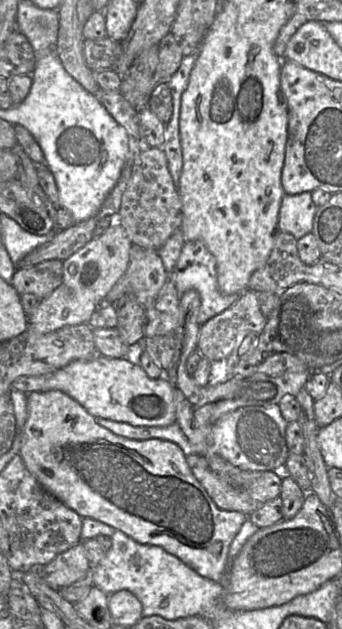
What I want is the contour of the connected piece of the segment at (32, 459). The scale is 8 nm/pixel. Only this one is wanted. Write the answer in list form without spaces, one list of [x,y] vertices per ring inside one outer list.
[[[51,390],[27,394],[27,420],[18,455],[42,487],[81,518],[102,522],[140,544],[161,547],[200,576],[222,582],[230,545],[249,517],[241,512],[218,508],[191,472],[186,455],[176,444],[160,439],[133,440],[115,435],[99,426],[95,417],[73,398]]]

